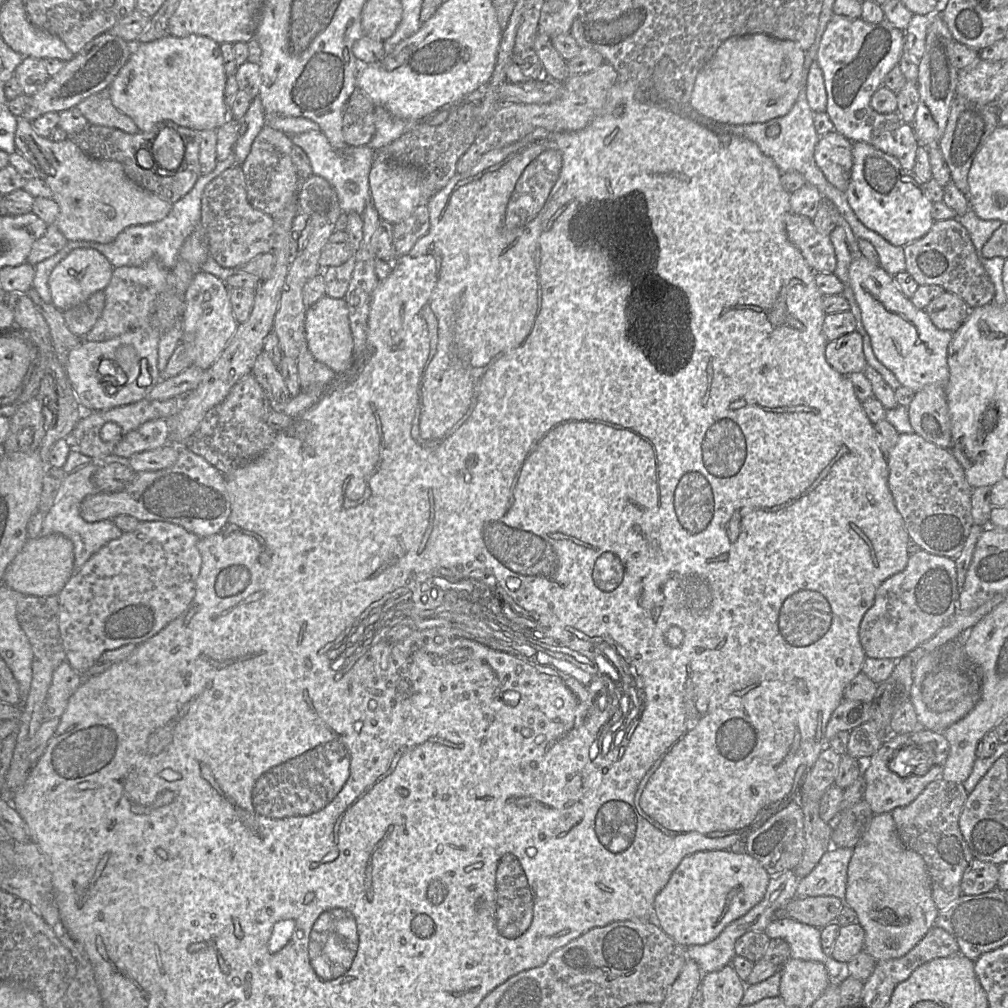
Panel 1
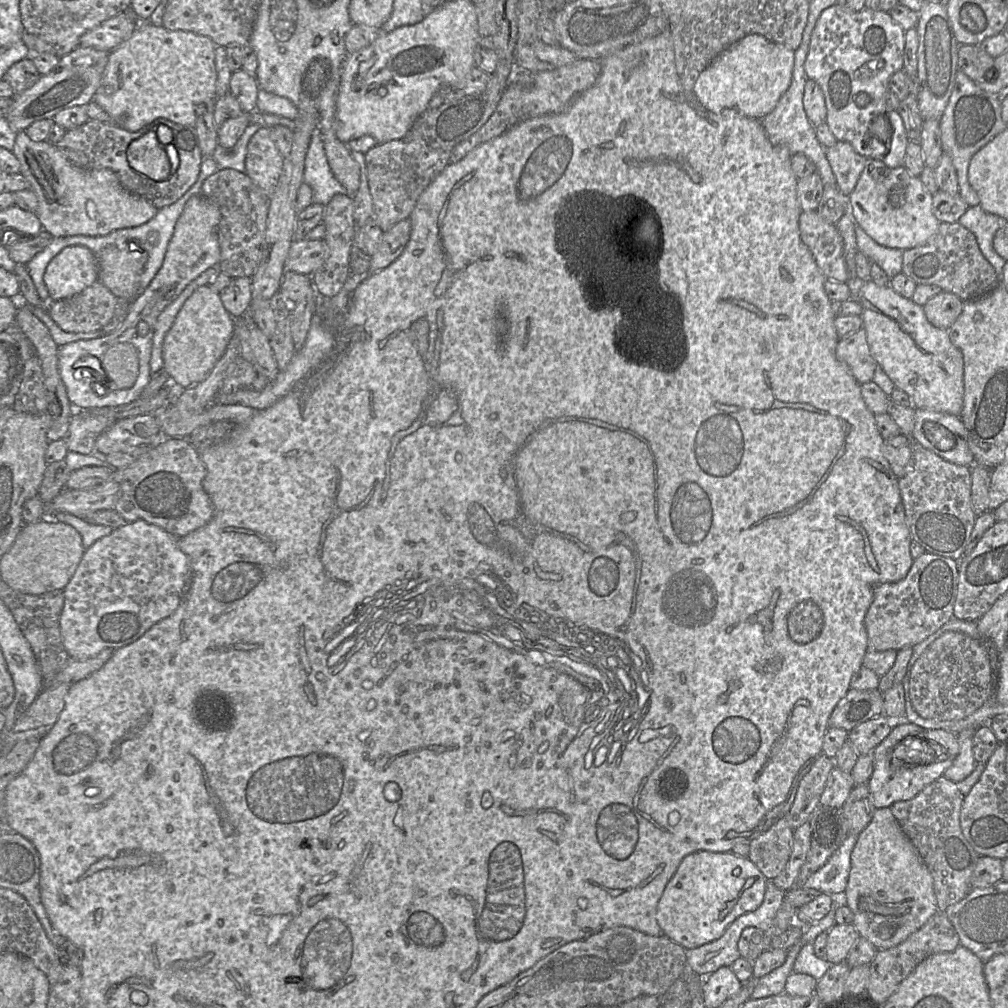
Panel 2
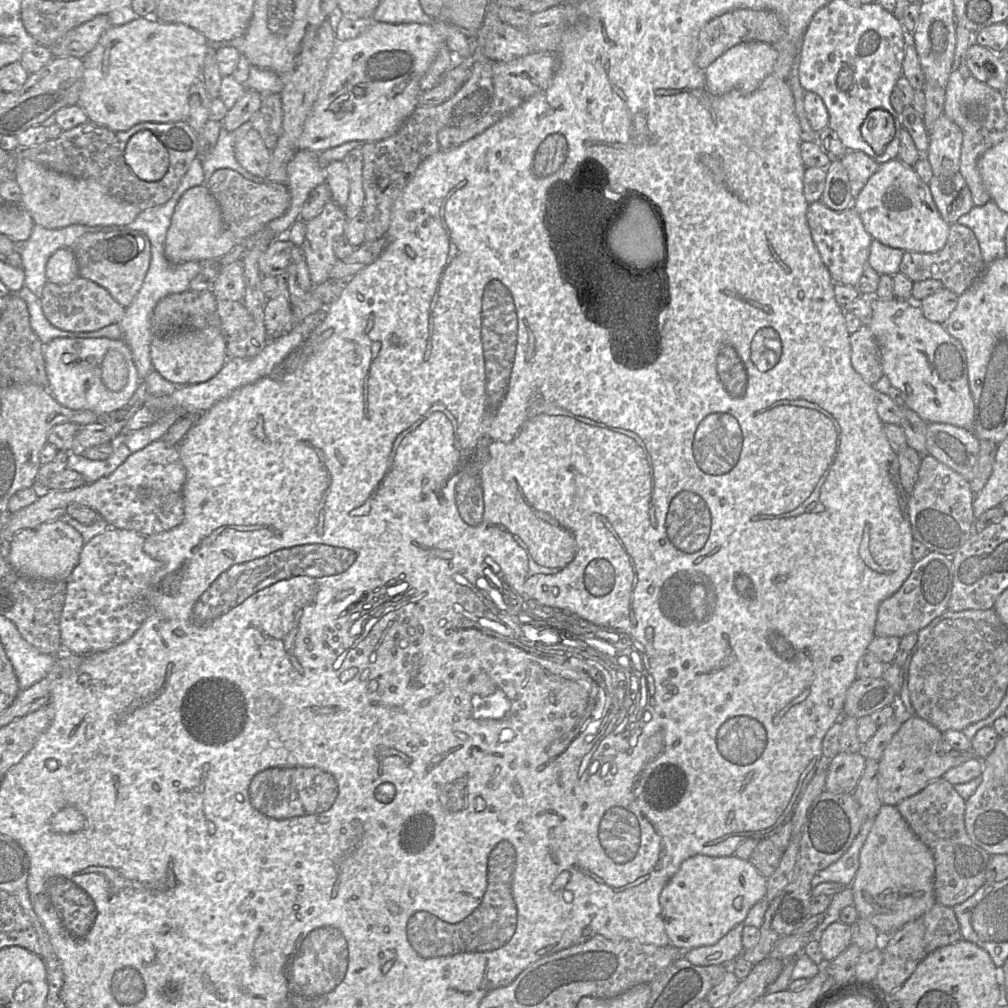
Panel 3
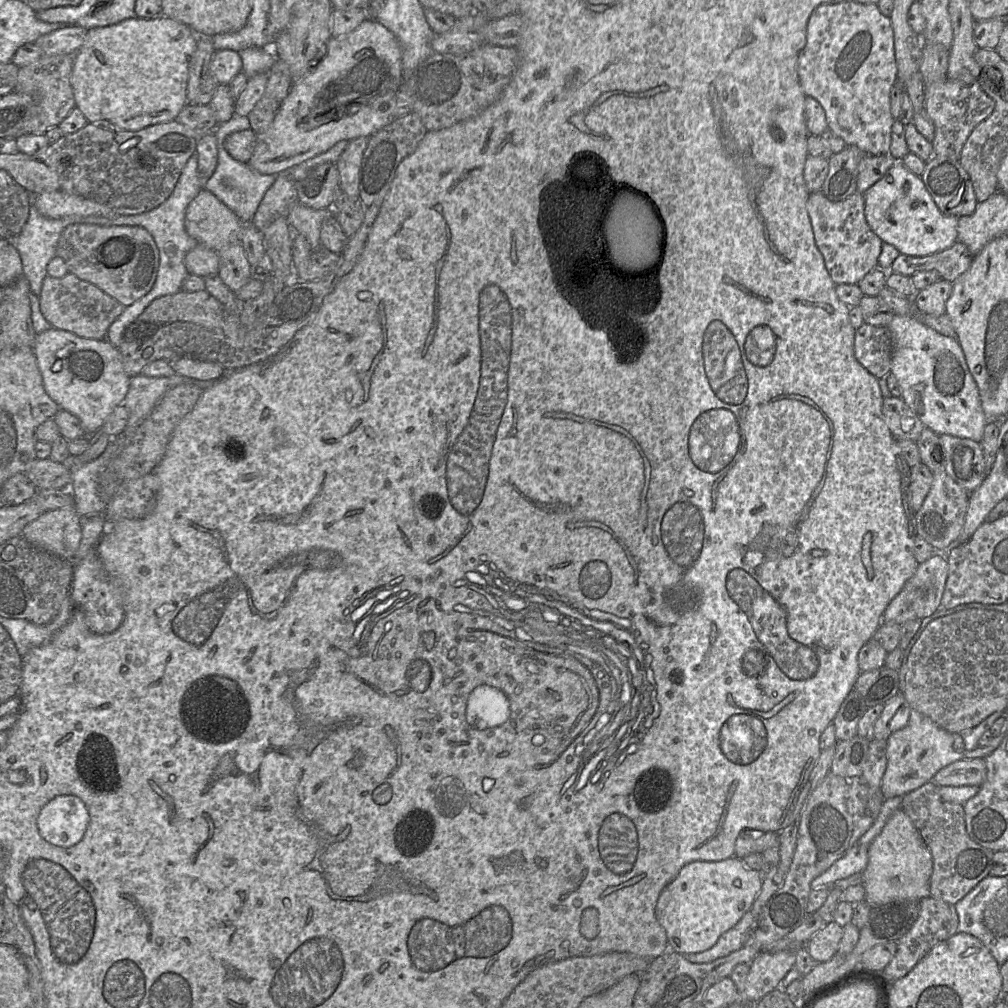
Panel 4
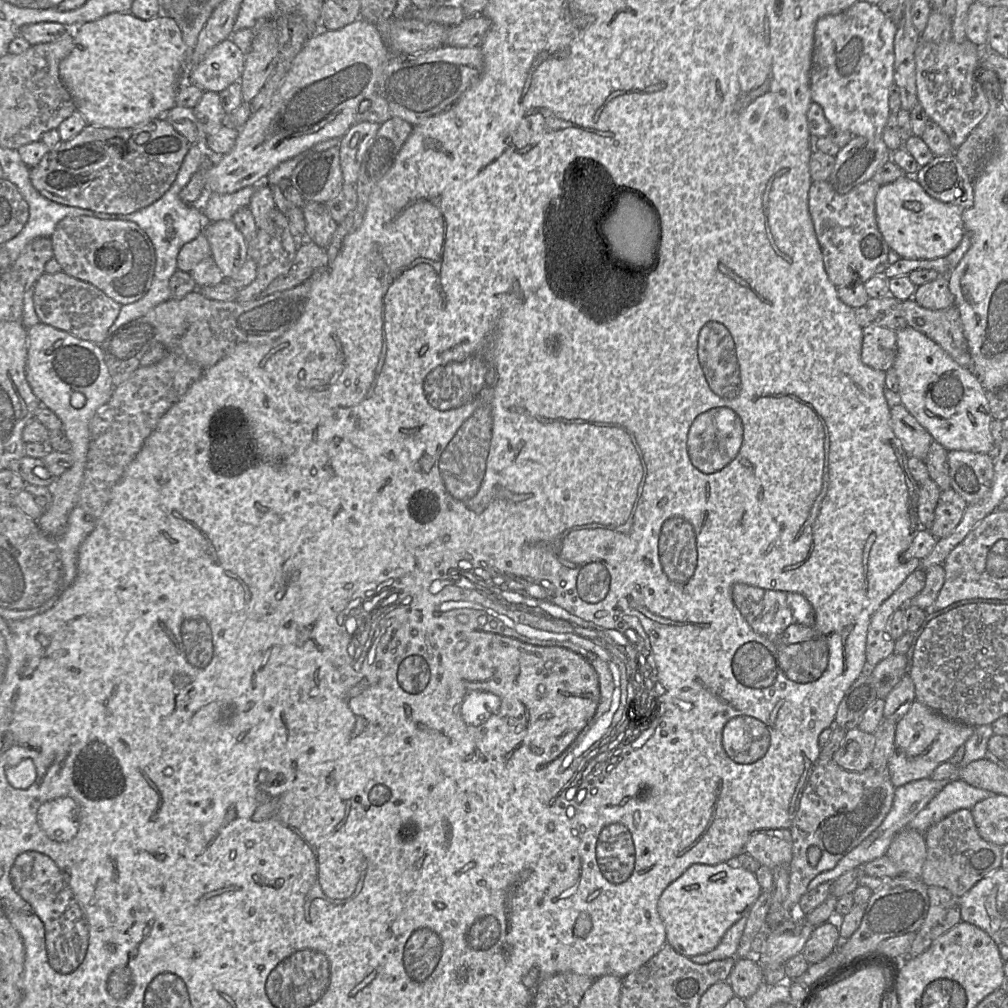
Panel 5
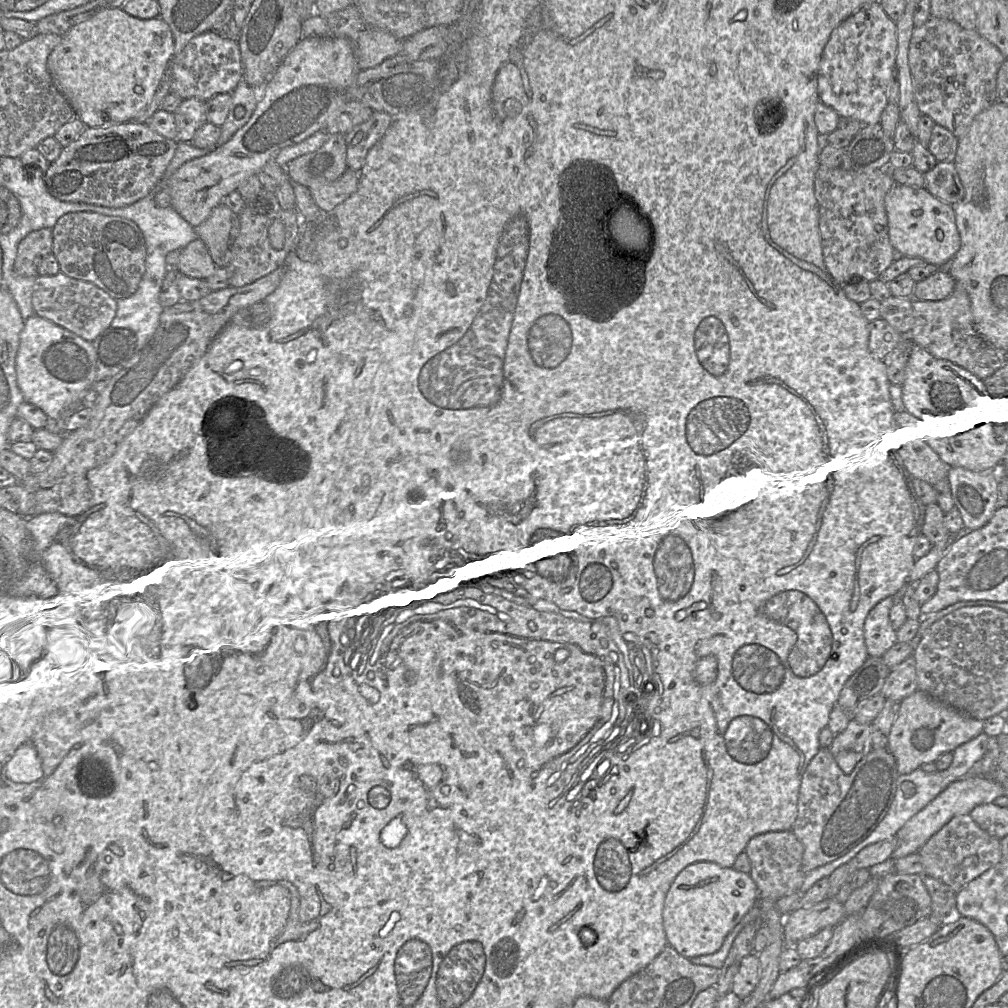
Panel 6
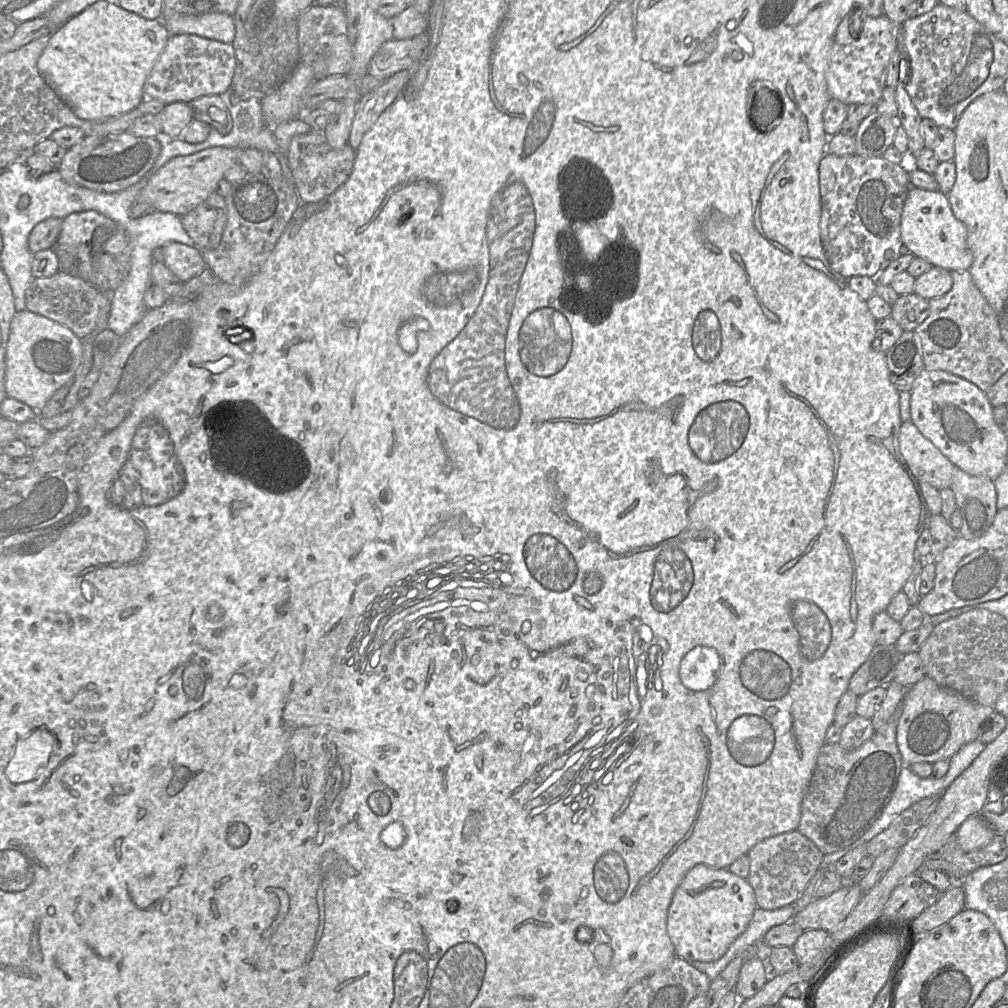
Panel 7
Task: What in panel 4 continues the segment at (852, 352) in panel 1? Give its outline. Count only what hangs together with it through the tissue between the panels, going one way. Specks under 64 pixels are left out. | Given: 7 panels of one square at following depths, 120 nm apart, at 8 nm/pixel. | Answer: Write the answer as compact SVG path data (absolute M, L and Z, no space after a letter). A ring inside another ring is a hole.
M863 323L856 329L854 354L857 361L880 379L891 370L892 340L887 327Z

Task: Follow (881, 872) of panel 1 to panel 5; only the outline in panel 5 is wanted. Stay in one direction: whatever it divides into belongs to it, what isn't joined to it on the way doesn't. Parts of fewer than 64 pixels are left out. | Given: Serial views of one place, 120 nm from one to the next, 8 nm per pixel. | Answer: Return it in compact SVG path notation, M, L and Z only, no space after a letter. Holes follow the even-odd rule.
M906 827L892 840L885 855L897 866L899 875L921 879L926 859L924 834Z

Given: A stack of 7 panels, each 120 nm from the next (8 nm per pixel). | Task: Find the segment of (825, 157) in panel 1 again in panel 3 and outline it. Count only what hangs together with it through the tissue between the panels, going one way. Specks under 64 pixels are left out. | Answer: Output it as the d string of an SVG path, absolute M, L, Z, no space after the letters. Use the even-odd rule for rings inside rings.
M846 151L840 160L848 173L851 194L856 199L880 164L862 151Z

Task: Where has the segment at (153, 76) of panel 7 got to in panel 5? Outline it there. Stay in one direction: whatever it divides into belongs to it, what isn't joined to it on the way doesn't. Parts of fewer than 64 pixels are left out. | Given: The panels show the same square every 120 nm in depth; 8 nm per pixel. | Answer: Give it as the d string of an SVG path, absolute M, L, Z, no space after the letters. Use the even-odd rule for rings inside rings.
M227 38L210 50L188 82L204 91L219 93L241 79L244 67L245 55L231 38Z

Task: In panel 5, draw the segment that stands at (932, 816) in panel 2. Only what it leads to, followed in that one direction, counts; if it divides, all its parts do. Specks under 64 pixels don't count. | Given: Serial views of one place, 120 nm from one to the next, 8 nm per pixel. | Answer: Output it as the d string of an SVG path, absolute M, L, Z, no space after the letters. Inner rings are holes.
M969 809L957 810L933 824L924 833L924 839L926 859L921 880L927 887L946 888L958 898L1001 866L1002 848L979 835Z

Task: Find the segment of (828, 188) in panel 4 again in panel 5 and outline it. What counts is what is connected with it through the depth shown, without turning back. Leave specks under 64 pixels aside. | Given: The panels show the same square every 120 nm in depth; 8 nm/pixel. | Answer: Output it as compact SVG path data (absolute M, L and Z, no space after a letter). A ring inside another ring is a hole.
M854 136L835 155L835 164L827 181L836 192L846 194L854 187L872 179L876 171L891 160L891 154L892 152L888 149L882 138Z

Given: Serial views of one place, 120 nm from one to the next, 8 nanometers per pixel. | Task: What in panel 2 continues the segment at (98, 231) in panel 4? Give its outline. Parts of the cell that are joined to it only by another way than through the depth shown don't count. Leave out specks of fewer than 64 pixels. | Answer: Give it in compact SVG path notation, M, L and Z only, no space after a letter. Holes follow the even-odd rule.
M136 243L111 245L95 254L98 262L98 281L118 300L132 301L142 291L139 277L148 259Z

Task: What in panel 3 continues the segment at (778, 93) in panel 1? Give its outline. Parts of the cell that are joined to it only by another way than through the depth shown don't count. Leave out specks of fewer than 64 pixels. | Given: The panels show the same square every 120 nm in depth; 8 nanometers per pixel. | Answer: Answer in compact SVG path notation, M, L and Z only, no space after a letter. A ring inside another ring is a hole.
M747 41L739 43L714 60L705 69L705 83L708 91L716 96L721 96L736 90L741 93L752 93L763 79L773 70L778 52L771 44L762 41Z

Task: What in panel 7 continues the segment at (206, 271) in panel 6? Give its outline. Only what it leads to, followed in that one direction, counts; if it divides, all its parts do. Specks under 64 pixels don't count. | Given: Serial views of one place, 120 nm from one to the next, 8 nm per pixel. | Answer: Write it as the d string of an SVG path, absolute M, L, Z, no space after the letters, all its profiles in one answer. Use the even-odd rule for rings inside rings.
M169 242L162 247L162 251L165 266L184 283L201 275L207 268L202 252L196 246Z

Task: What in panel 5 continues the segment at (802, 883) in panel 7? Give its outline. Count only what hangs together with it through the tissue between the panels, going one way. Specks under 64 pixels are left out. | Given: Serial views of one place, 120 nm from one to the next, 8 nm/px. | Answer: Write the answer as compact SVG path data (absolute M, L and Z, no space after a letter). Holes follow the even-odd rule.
M788 828L759 830L749 837L743 851L760 865L771 869L789 867L792 861L792 834Z

